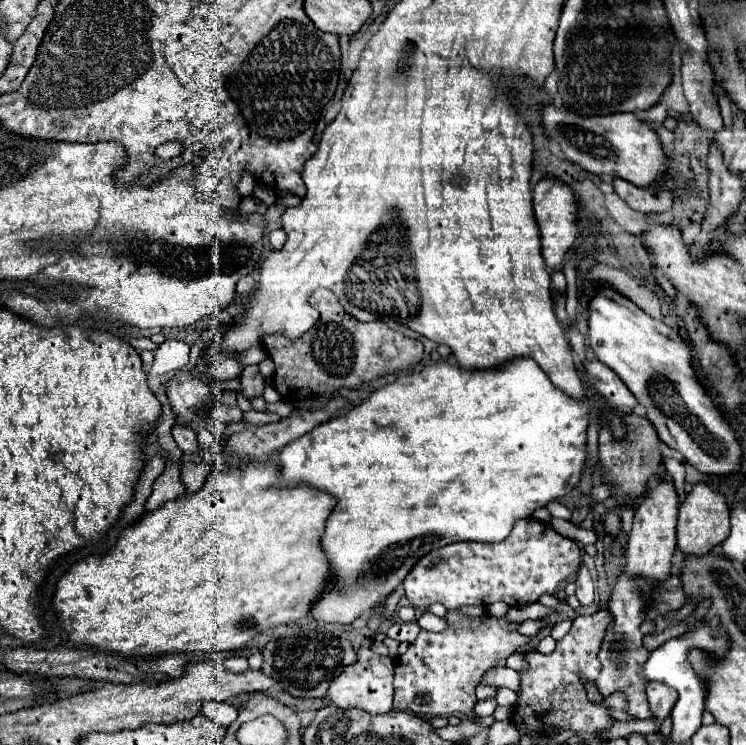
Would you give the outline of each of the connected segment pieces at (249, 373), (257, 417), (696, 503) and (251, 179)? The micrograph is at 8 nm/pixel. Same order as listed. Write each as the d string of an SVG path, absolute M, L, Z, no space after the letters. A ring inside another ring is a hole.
M258 365L246 367L242 371L242 391L244 391L244 395L248 399L252 399L256 395L262 395L262 389L264 389L264 377L260 375Z
M251 410L243 412L243 421L252 425L263 425L278 422L281 418L274 413L265 413Z
M698 483L694 485L692 493L686 495L684 503L680 505L680 513L678 513L678 549L684 555L696 555L702 557L706 553L710 553L716 545L720 545L730 531L730 511L726 505L724 495L716 493L712 487Z
M244 171L242 173L242 179L240 179L240 185L238 185L238 191L240 191L240 197L246 197L246 195L252 195L252 189L254 189L254 183L256 183L256 177L250 173L250 171Z

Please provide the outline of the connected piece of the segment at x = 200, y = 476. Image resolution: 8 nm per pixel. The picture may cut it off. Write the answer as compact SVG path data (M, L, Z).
M182 463L182 481L186 483L186 491L190 491L190 493L198 491L204 485L204 481L206 481L204 467Z

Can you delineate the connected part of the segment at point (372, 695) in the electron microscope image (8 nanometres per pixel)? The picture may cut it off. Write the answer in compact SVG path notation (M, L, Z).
M366 639L364 645L358 651L358 661L346 667L330 685L328 697L332 699L332 705L342 707L342 709L352 709L358 707L362 711L380 715L388 713L393 709L393 680L394 680L394 663L390 657L380 657L370 651L370 643L374 639Z

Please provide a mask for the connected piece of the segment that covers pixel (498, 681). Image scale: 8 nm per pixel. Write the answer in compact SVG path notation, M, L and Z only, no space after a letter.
M502 667L502 669L492 669L486 673L484 685L496 685L496 687L508 687L512 691L520 689L520 675L514 669Z

